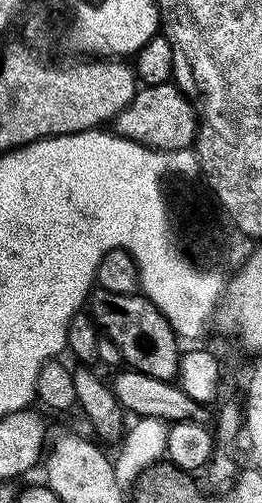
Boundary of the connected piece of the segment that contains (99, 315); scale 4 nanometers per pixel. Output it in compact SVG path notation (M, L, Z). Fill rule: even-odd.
M95 289L89 295L89 314L99 328L102 338L117 345L124 364L130 370L168 381L178 376L181 339L169 325L166 315L162 315L157 309L154 298L147 296L146 299L143 293L130 295Z

